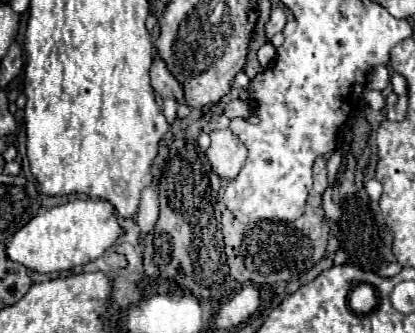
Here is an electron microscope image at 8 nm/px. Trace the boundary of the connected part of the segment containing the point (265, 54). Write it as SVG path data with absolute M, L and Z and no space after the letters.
M265 43L261 49L259 49L259 63L263 69L271 67L273 65L273 59L275 59L275 47L271 43Z

